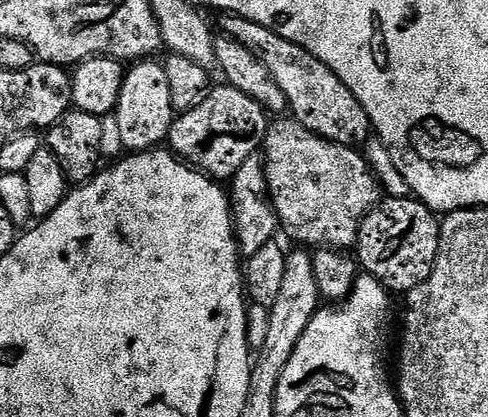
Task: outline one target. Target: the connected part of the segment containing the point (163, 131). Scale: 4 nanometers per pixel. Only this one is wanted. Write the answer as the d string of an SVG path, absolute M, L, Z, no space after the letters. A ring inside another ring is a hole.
M151 57L136 62L135 67L126 72L121 89L121 97L113 112L119 139L131 153L150 151L168 142L171 127L175 124L176 110L173 105L173 89L169 87L167 68L162 62L154 63Z

